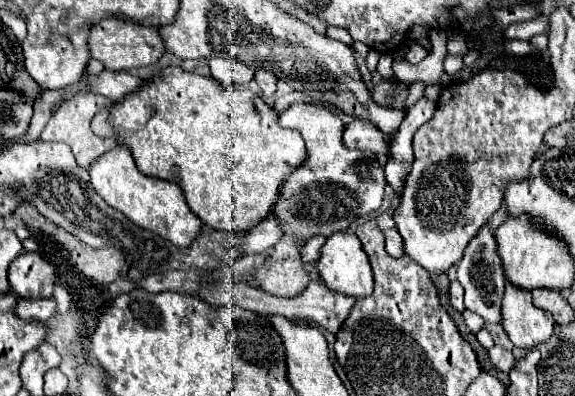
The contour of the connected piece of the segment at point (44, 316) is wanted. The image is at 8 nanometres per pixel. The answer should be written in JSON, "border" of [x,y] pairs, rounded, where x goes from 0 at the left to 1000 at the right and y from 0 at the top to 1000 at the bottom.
{"border":[[[37,753],[30,763],[30,793],[43,808],[85,808],[89,798],[99,793],[99,768],[92,753],[78,758],[54,758],[54,753]]]}

